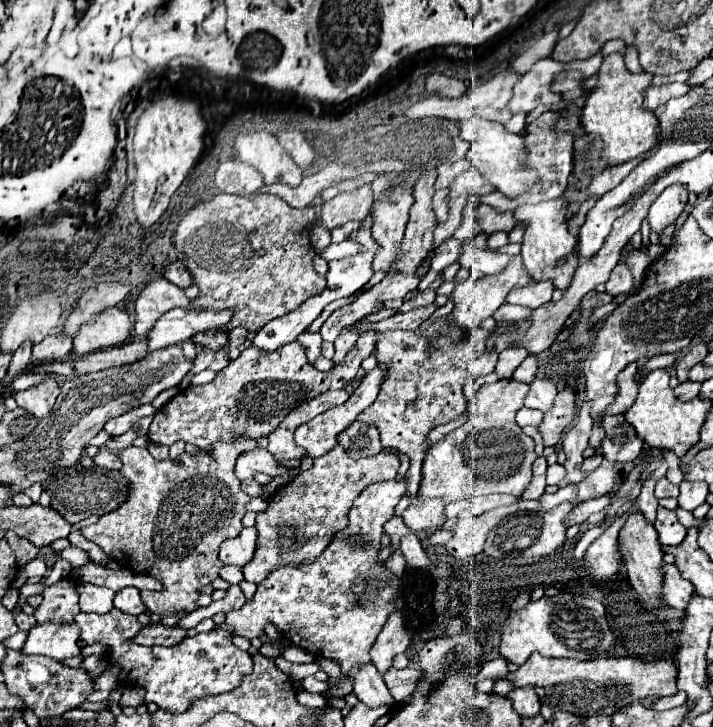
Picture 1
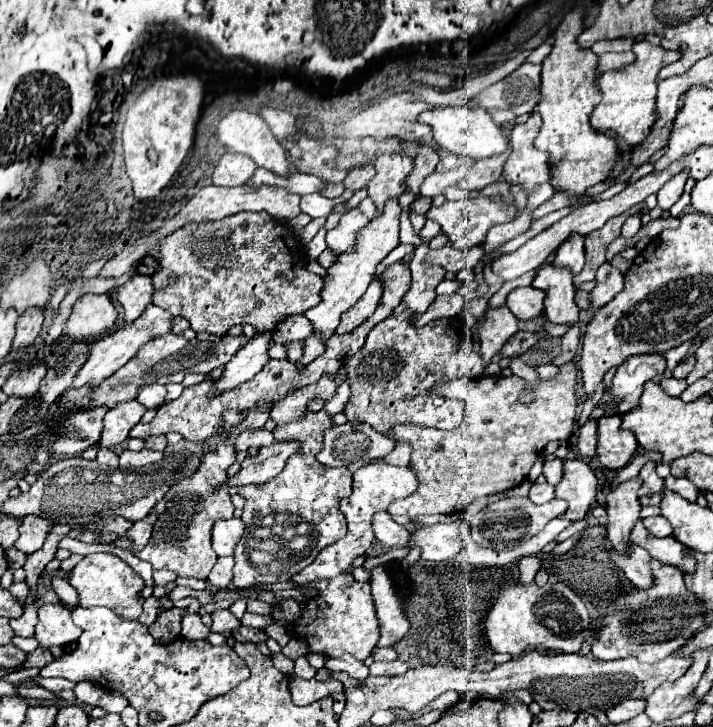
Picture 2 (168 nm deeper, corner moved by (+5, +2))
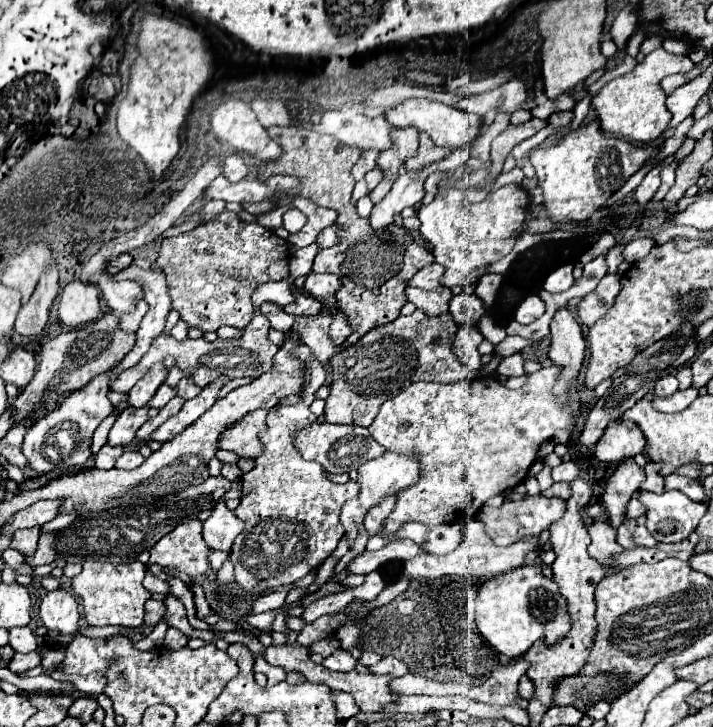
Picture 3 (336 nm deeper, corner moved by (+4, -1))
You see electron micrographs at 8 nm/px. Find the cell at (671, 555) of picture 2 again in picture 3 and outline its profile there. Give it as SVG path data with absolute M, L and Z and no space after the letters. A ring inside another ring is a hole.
M628 518L628 520L624 520L622 524L620 524L620 528L618 528L618 544L622 546L622 548L626 548L626 550L632 550L632 548L636 548L636 542L632 540L632 534L634 534L634 530L636 530L636 520L632 520L632 518Z

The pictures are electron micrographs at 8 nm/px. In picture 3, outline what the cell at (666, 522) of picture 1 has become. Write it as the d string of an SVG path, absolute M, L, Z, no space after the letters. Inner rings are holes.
M638 526L638 528L634 530L634 542L636 542L638 546L646 546L646 548L652 548L652 546L658 544L658 540L648 532L646 526Z

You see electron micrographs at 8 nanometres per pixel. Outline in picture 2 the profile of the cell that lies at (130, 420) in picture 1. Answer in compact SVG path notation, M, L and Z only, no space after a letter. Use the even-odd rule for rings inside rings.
M137 399L117 403L113 409L109 409L105 413L105 427L101 431L99 447L117 447L127 441L131 427L141 421L145 411L147 409Z

